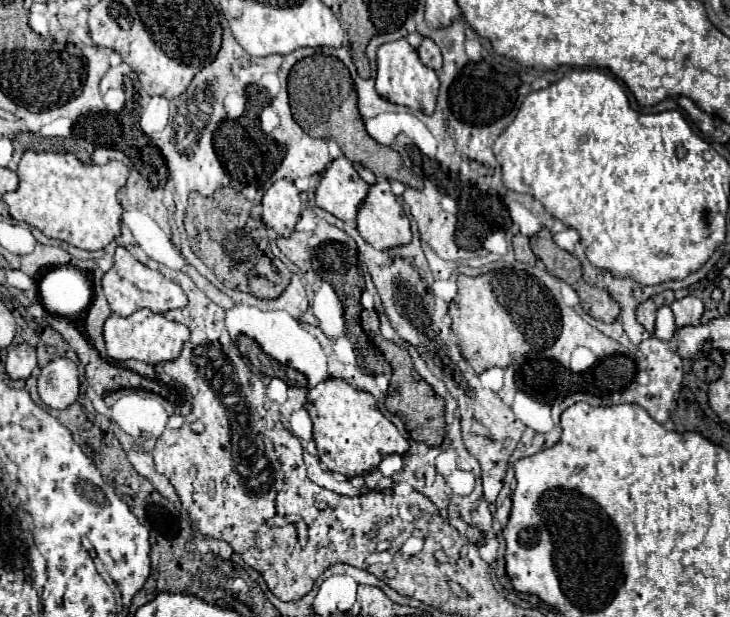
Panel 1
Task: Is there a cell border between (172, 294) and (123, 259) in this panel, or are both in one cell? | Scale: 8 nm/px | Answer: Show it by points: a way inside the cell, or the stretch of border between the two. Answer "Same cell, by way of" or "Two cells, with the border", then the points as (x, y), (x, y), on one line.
Same cell, by way of (142, 285)

